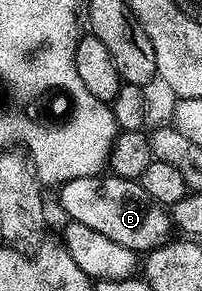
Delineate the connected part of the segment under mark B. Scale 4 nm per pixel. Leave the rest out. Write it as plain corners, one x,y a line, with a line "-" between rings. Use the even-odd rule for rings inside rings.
113,175
85,177
66,182
61,186
60,193
62,209
69,220
84,223
84,227
92,227
92,231
100,231
100,235
108,235
108,239
124,243
124,247
139,255
158,249
171,240
171,214
163,206
154,204
150,196
142,192
138,181

